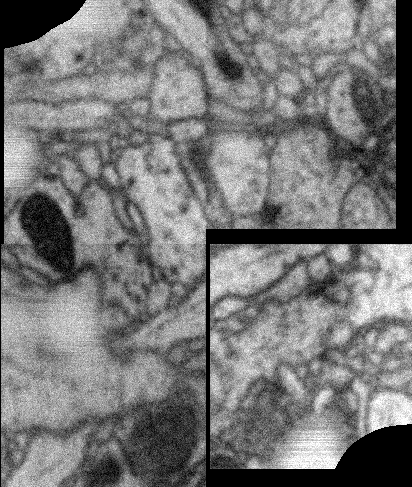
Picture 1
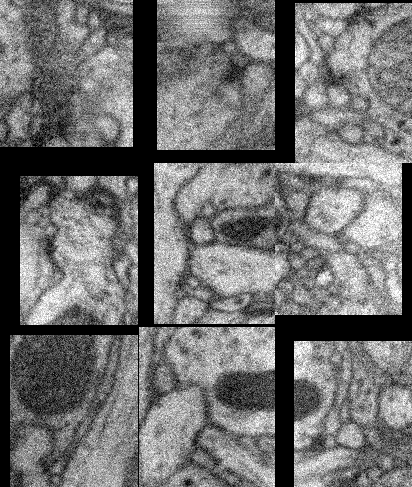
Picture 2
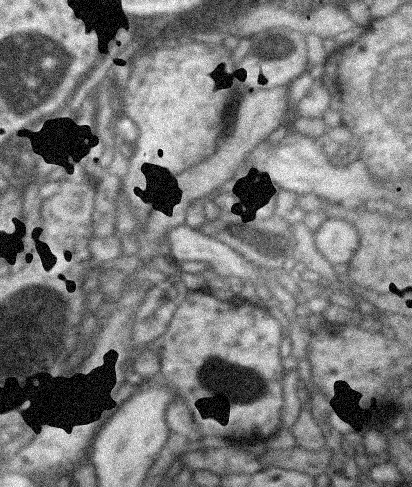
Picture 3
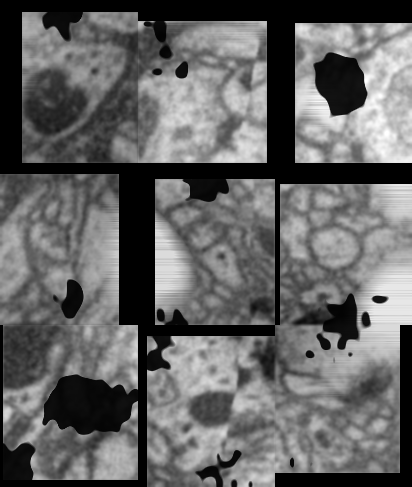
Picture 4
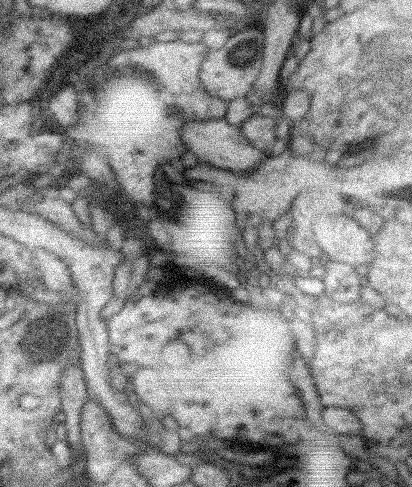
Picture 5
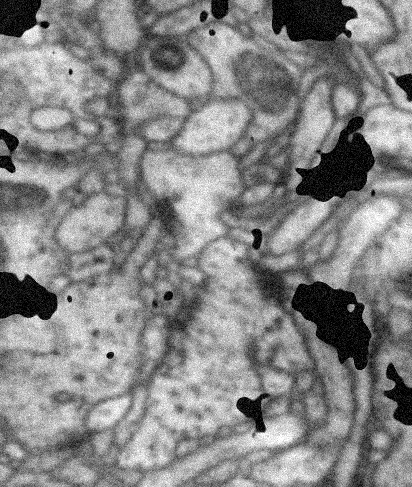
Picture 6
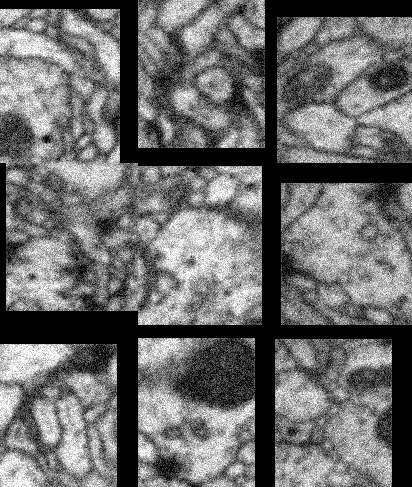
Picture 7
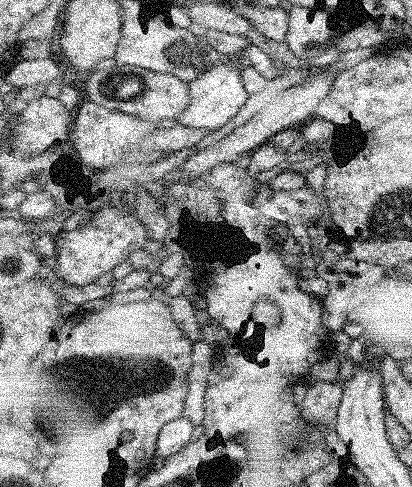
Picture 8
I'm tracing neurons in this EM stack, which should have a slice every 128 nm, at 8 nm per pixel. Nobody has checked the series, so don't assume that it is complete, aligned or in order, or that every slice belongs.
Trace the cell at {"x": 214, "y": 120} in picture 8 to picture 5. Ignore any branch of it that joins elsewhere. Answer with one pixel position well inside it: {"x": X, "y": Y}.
{"x": 218, "y": 144}

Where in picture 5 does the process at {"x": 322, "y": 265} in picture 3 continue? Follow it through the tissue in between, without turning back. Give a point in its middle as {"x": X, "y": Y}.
{"x": 302, "y": 209}

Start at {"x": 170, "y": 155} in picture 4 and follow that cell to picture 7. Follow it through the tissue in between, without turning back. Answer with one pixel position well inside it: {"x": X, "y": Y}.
{"x": 320, "y": 80}

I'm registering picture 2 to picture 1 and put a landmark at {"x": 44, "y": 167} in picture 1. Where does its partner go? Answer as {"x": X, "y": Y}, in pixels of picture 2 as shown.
{"x": 355, "y": 367}

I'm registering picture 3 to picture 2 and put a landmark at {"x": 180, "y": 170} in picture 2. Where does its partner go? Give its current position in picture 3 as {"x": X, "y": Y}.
{"x": 183, "y": 158}

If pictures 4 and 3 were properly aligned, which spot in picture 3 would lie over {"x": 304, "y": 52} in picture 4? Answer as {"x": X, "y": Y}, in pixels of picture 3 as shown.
{"x": 289, "y": 44}

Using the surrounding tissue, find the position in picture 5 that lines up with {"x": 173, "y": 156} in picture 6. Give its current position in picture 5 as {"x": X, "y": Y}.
{"x": 233, "y": 166}

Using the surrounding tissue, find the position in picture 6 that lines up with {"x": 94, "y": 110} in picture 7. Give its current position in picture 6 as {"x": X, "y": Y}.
{"x": 301, "y": 266}

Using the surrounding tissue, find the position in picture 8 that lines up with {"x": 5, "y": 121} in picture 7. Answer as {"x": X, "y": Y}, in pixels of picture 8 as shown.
{"x": 401, "y": 207}

